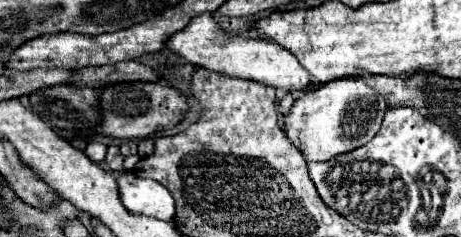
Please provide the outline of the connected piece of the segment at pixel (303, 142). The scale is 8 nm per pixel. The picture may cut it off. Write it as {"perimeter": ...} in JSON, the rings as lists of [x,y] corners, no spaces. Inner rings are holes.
{"perimeter":[[[341,79],[295,97],[291,111],[283,115],[283,129],[287,139],[305,155],[307,161],[329,161],[371,141],[381,127],[385,111],[387,105],[383,97],[361,79]]]}

